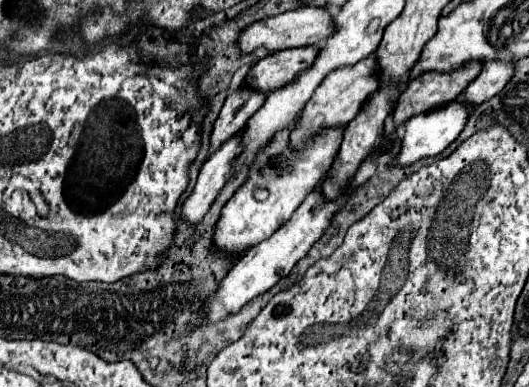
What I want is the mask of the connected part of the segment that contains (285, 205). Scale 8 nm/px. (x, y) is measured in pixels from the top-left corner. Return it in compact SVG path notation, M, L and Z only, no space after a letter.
M286 126L284 130L278 130L278 134L272 136L272 140L256 154L254 162L250 164L248 180L222 208L222 216L216 224L214 234L216 250L240 254L246 248L270 238L302 204L306 194L332 168L334 156L338 154L338 146L344 136L344 126L322 130L312 138L310 146L306 146L304 150L292 150L290 132L292 126Z

